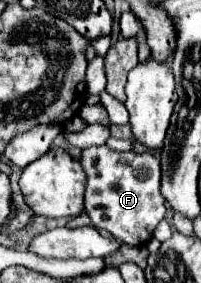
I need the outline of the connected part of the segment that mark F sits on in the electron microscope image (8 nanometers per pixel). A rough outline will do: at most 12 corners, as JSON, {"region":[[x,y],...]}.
{"region":[[81,150],[85,212],[147,244],[167,210],[159,154]]}

